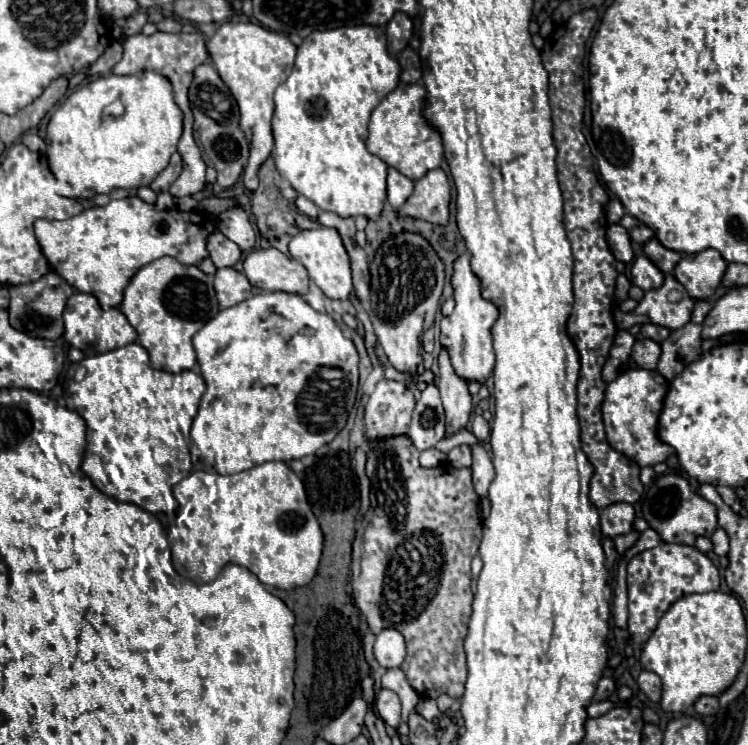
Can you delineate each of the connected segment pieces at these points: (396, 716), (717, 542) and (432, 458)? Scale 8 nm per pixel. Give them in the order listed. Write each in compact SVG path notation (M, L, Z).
M382 689L376 697L376 711L390 727L398 727L400 723L400 699L394 691Z
M718 527L712 535L712 543L714 543L714 553L716 555L726 555L728 553L728 535L724 533L722 527Z
M434 447L420 453L420 465L422 467L436 467L436 465L444 465L444 463L446 463L446 453L442 453Z

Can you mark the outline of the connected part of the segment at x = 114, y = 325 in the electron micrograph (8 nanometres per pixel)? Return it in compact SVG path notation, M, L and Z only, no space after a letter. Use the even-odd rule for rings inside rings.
M74 293L64 309L64 339L72 345L84 351L84 355L96 355L106 353L108 349L118 349L120 345L128 345L136 341L138 333L128 323L124 313L120 309L108 309L104 311L98 305L98 299L90 293Z

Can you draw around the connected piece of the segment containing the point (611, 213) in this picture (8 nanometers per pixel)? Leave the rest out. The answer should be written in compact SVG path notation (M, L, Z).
M614 197L608 201L606 205L606 217L608 217L608 223L618 223L624 215L624 207L620 205L620 201Z

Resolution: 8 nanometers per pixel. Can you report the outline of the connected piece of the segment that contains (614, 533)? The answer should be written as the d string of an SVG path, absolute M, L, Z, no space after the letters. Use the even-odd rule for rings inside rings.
M628 503L610 505L600 513L600 527L602 527L604 537L608 539L630 533L632 523L634 523L634 507Z

